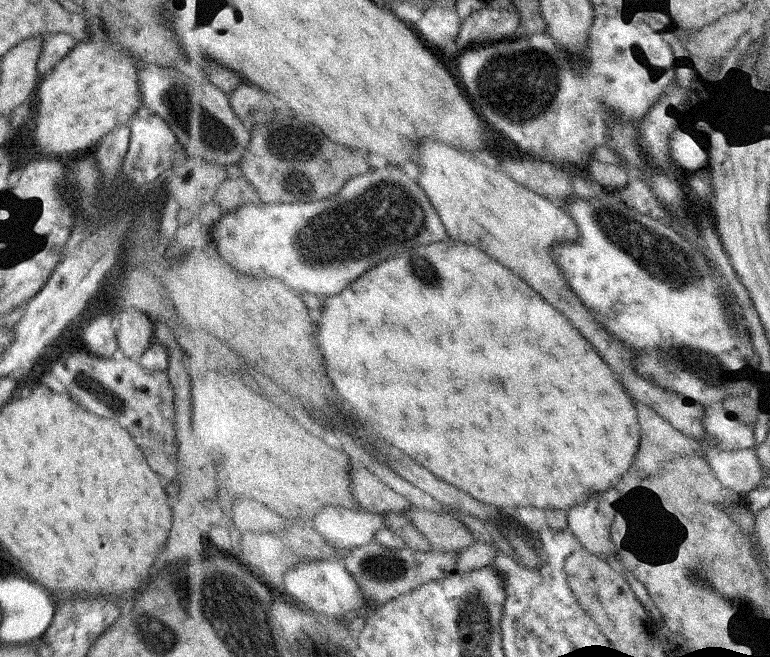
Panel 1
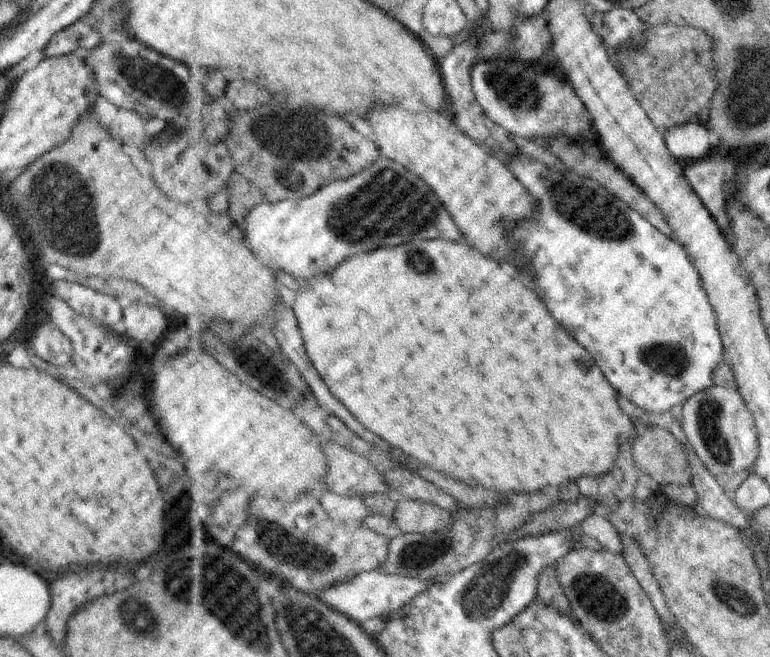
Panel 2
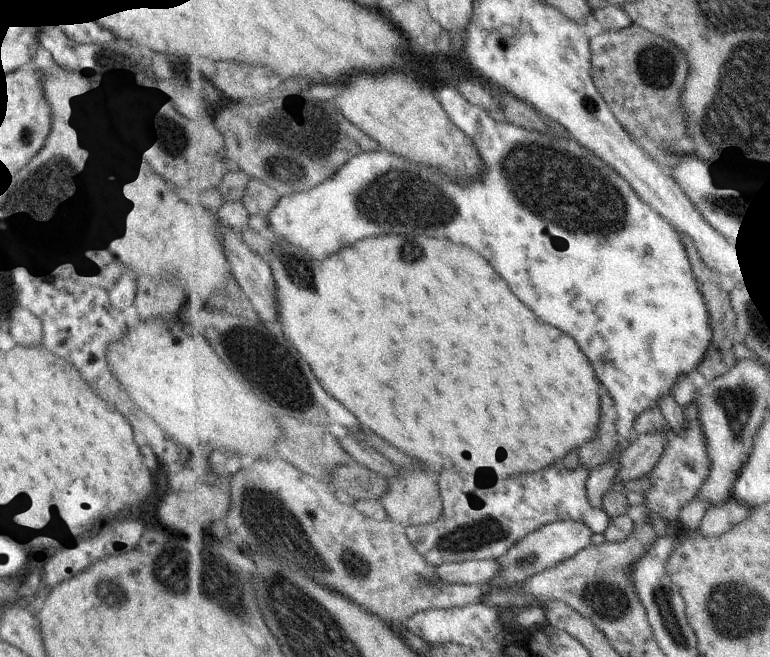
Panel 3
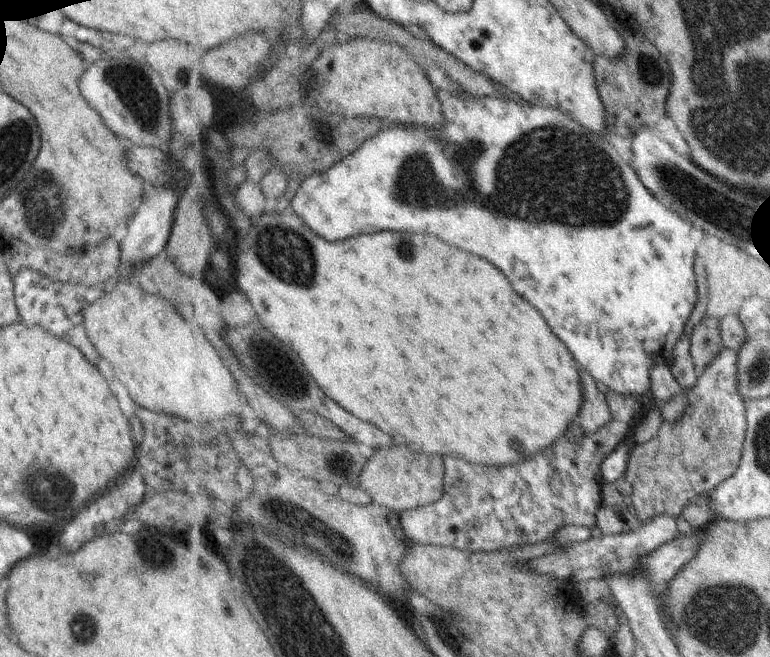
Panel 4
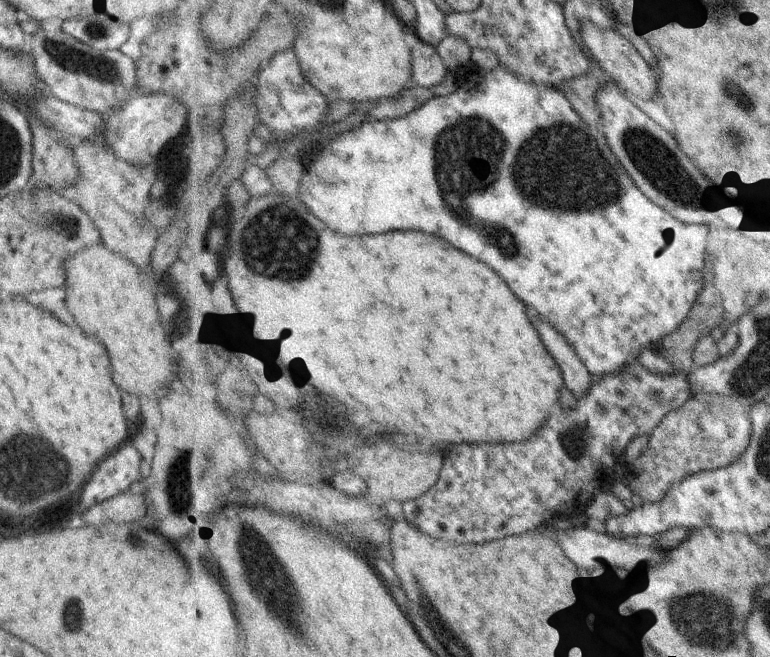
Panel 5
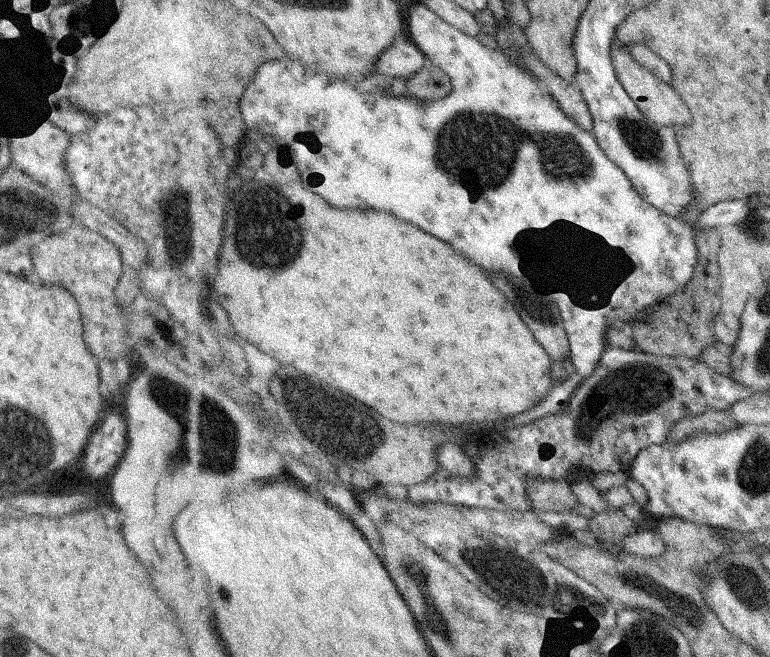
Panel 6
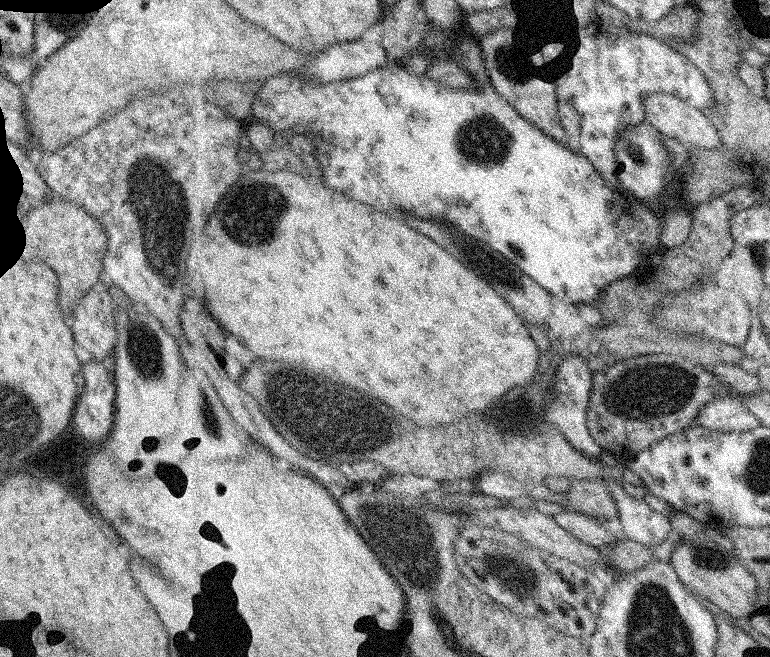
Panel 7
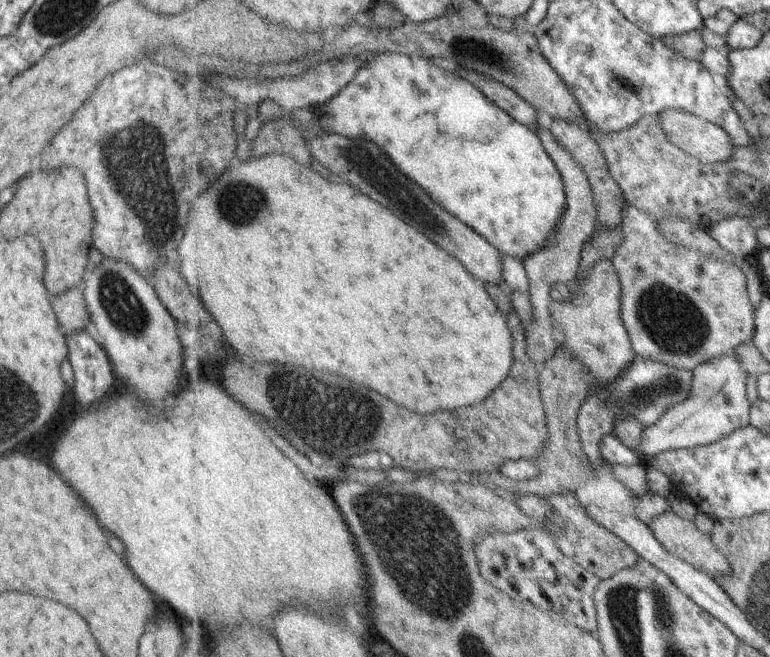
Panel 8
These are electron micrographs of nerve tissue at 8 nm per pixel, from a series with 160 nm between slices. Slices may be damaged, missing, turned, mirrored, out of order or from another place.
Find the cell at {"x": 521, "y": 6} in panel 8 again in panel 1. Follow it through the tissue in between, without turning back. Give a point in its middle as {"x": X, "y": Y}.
{"x": 441, "y": 27}

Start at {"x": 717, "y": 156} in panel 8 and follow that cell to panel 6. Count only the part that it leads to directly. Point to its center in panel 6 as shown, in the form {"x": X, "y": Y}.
{"x": 657, "y": 100}

